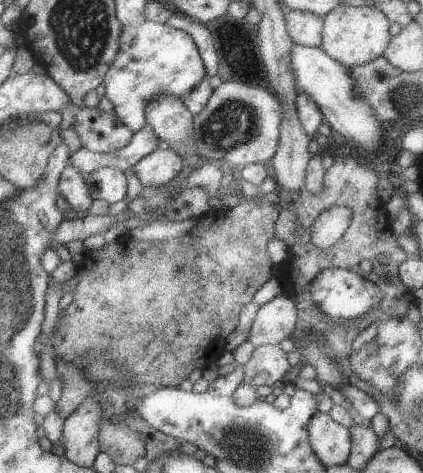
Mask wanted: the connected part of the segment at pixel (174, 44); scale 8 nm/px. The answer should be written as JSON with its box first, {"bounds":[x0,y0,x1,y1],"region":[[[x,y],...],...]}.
{"bounds":[105,19,208,132],"region":[[[148,19],[144,24],[124,27],[122,50],[105,82],[106,97],[114,104],[120,118],[140,132],[149,124],[148,106],[154,98],[164,94],[183,98],[208,76],[202,51],[190,32]]]}

